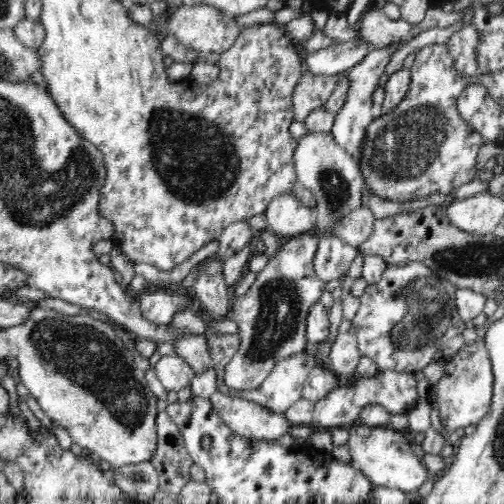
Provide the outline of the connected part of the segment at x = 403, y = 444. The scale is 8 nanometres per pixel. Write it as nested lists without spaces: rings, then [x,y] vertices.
[[[356,424],[348,427],[348,449],[350,449],[351,462],[356,469],[362,471],[373,486],[384,485],[400,492],[417,492],[419,486],[430,477],[437,479],[436,474],[431,474],[429,470],[422,465],[410,444],[408,433],[397,430],[388,430],[380,427],[371,427],[362,424]]]

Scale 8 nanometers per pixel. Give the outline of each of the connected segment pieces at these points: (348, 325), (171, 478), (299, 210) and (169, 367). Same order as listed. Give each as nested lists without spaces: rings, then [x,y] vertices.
[[[342,321],[339,333],[331,344],[329,369],[341,379],[356,377],[355,370],[362,355],[359,351],[354,326],[351,322]]]
[[[163,409],[157,414],[158,448],[150,463],[159,476],[159,491],[176,499],[181,488],[190,480],[193,459],[186,449],[181,430],[173,418]]]
[[[292,192],[272,200],[265,211],[267,230],[277,237],[313,233],[314,209],[304,205]]]
[[[162,355],[156,362],[155,373],[167,392],[178,392],[191,386],[194,369],[180,355]]]

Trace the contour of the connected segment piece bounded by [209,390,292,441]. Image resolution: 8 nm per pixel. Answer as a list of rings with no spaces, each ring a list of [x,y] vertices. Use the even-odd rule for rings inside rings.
[[[217,390],[209,400],[226,426],[246,438],[276,441],[292,426],[283,413],[272,412],[250,399],[234,398]]]

